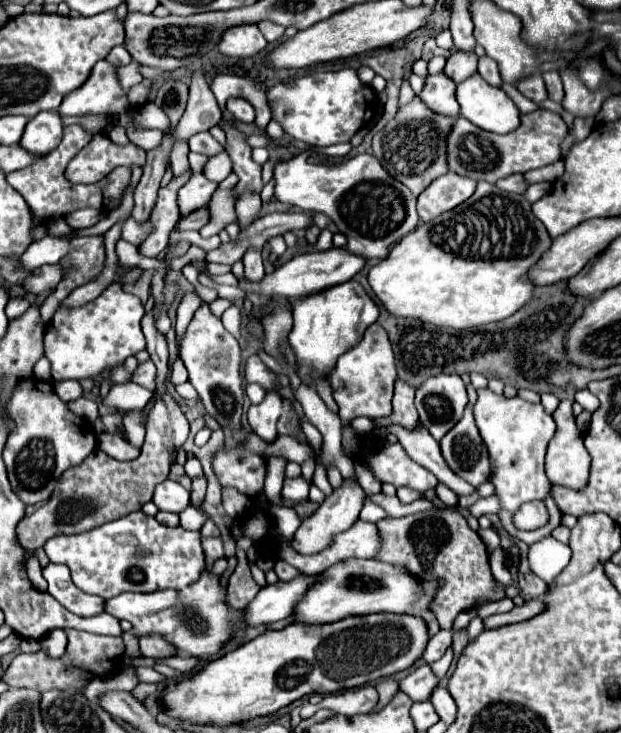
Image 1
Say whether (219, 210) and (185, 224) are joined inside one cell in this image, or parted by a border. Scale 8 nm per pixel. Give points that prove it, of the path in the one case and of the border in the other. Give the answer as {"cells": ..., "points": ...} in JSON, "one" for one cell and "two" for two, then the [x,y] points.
{"cells":"two","points":[[200,231],[200,228],[206,226],[206,224],[208,224],[210,220],[209,204]]}

